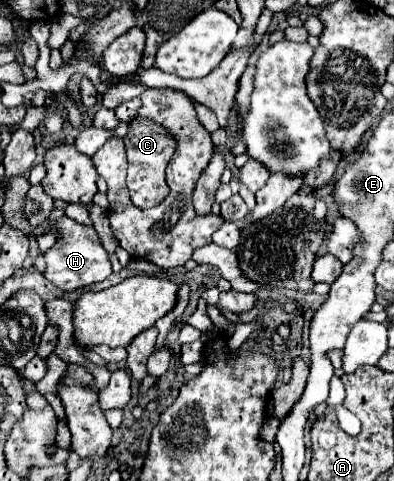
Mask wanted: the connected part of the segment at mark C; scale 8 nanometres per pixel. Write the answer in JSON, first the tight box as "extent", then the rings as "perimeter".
{"extent":[125,118,175,208],"perimeter":[[[133,118],[129,124],[129,134],[125,136],[125,146],[127,146],[127,160],[129,160],[127,188],[131,192],[131,202],[137,208],[153,208],[153,206],[161,204],[167,198],[165,168],[169,164],[169,158],[175,152],[173,136],[163,126],[151,122],[151,120]]]}

